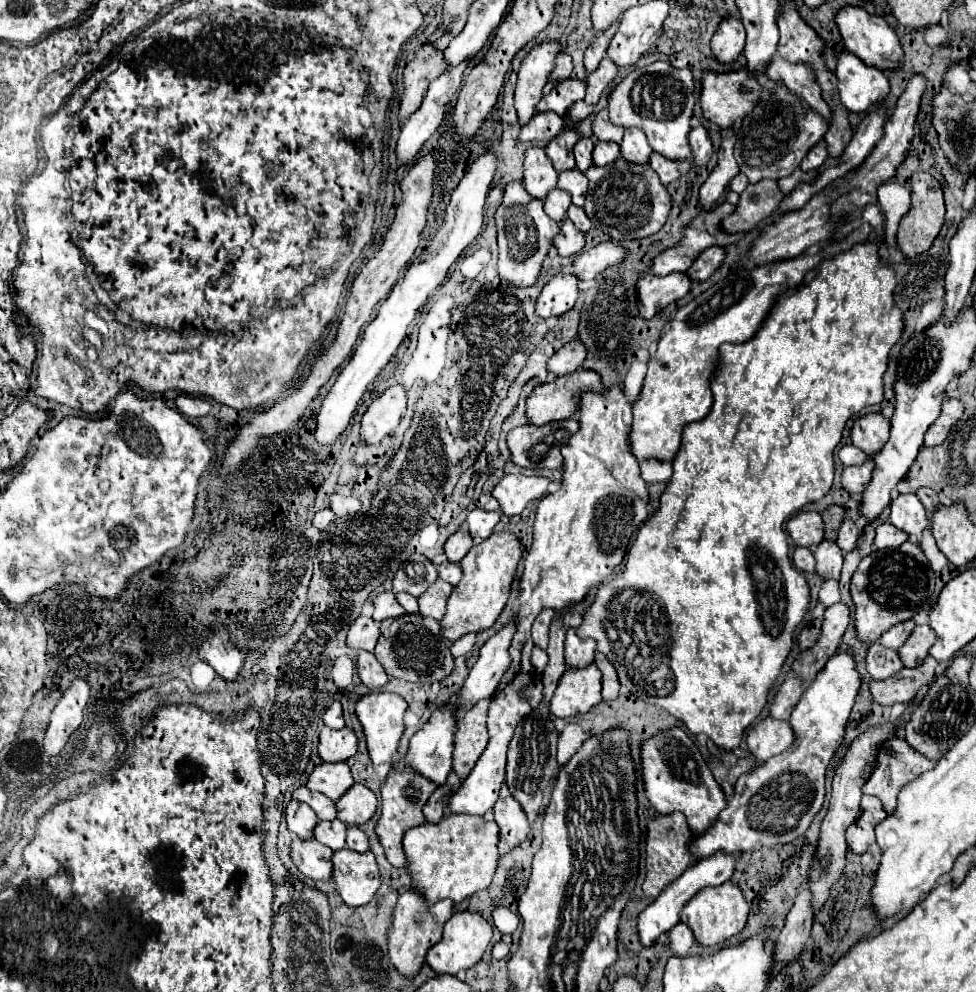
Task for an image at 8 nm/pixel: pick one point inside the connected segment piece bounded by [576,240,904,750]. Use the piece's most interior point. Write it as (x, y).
(699, 622)

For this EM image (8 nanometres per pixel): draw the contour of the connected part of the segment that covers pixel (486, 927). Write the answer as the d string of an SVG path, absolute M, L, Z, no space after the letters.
M468 910L454 912L452 918L444 926L442 940L428 950L426 962L430 964L430 968L434 972L438 972L438 974L452 974L454 976L458 970L472 968L482 958L482 954L486 952L490 940L492 940L492 924L486 918L482 918L482 914L468 912Z

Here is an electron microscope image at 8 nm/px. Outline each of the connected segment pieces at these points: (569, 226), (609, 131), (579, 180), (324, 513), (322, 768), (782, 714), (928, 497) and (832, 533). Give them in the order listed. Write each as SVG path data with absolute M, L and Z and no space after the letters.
M566 218L560 226L560 234L554 238L554 246L560 256L574 256L584 248L584 234Z
M600 110L596 116L594 116L594 122L592 122L592 132L598 140L610 140L610 142L620 142L622 140L622 134L624 134L624 128L622 126L614 126L608 118L608 112L606 110Z
M578 168L562 172L560 178L558 178L558 188L566 188L572 194L572 202L578 204L578 206L584 206L588 178Z
M324 508L324 510L316 512L316 516L312 518L312 526L316 526L318 530L324 530L332 520L334 520L334 512L330 508Z
M346 762L318 764L306 782L310 790L322 792L332 800L338 800L352 784L354 784L354 778Z
M788 676L780 688L776 690L772 702L770 702L770 718L776 720L788 720L792 714L792 708L796 706L796 702L800 700L804 692L804 684L802 680L796 680L794 676Z
M920 488L920 490L916 492L916 496L920 498L920 502L924 504L924 508L926 508L928 512L932 512L932 510L940 504L940 498L938 498L936 492L932 492L930 488Z
M828 506L822 512L822 518L824 518L824 540L836 540L838 524L842 524L842 514L844 514L842 506Z

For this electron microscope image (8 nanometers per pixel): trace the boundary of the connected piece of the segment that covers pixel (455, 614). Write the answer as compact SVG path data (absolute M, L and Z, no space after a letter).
M494 532L488 540L480 542L478 546L472 546L472 550L460 560L462 580L454 586L454 592L448 596L446 614L440 620L442 638L454 642L464 634L484 632L496 622L510 596L510 586L520 558L522 544L510 532Z

